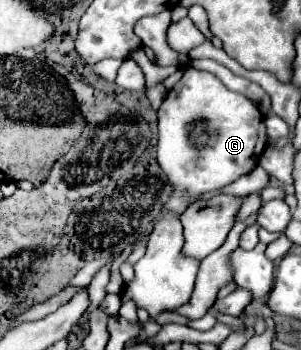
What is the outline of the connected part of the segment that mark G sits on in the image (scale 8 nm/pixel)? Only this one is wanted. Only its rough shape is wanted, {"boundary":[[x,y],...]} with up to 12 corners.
{"boundary":[[187,69],[159,107],[162,211],[249,173],[263,115]]}

